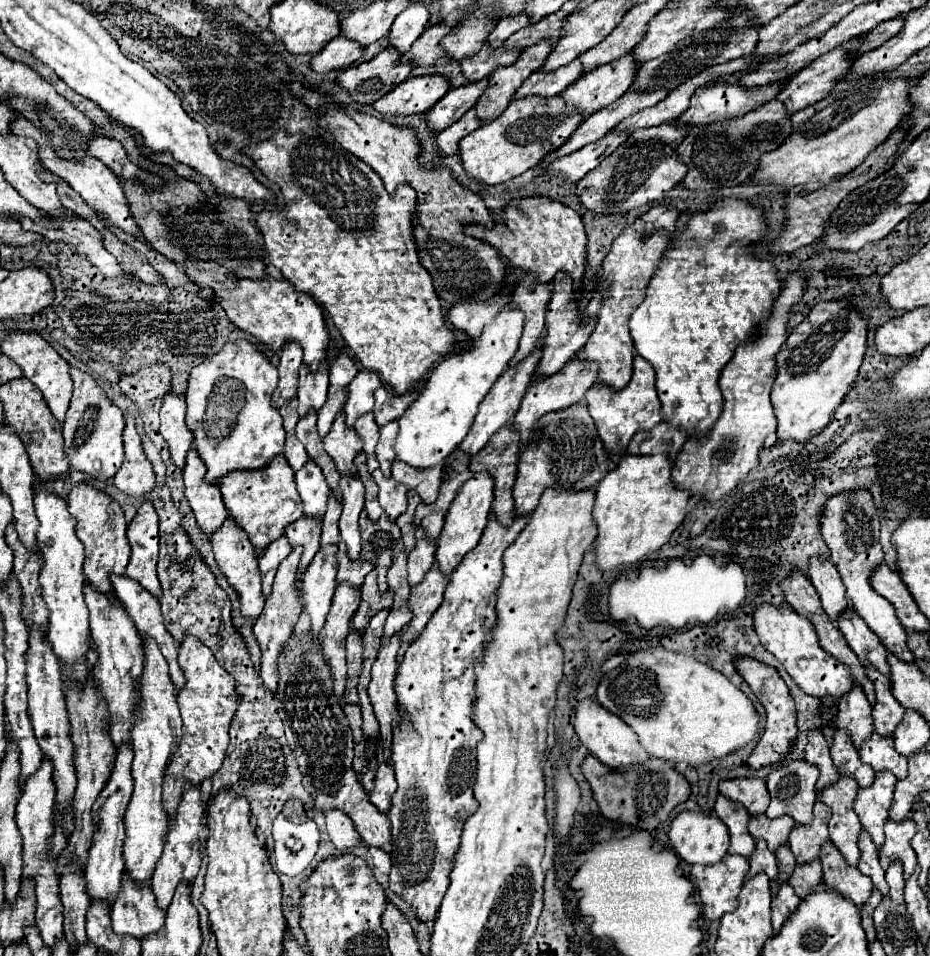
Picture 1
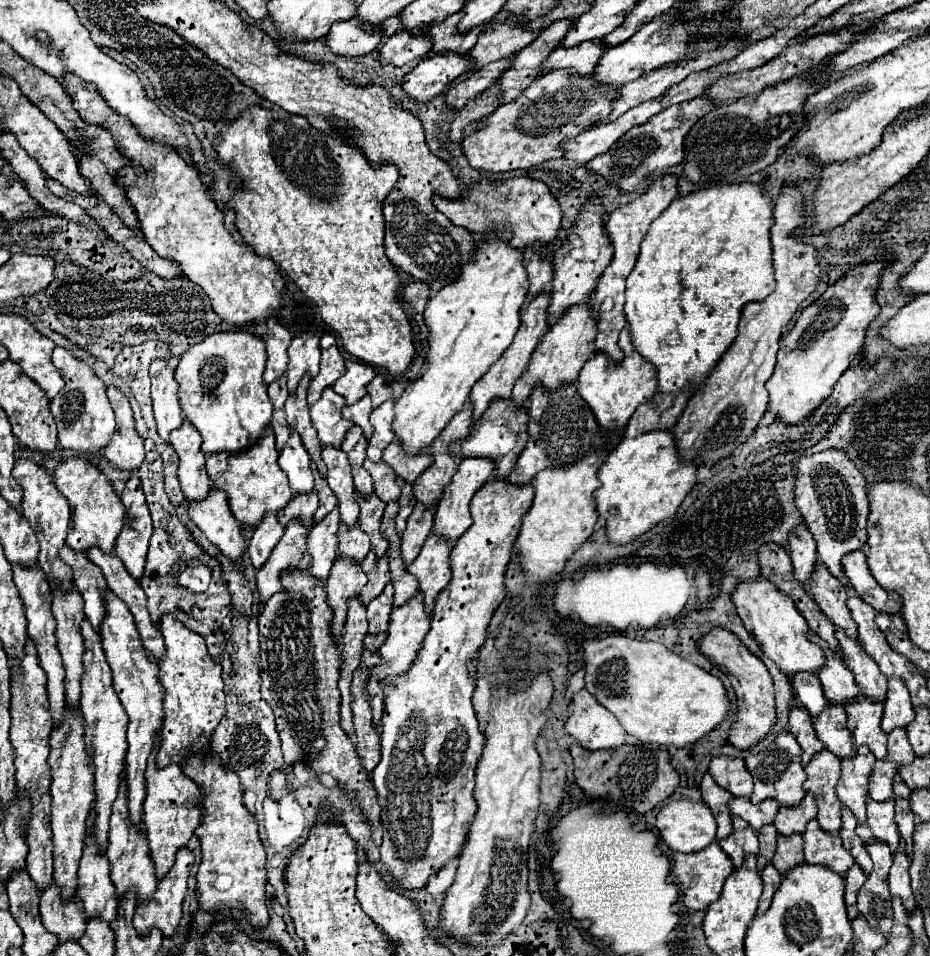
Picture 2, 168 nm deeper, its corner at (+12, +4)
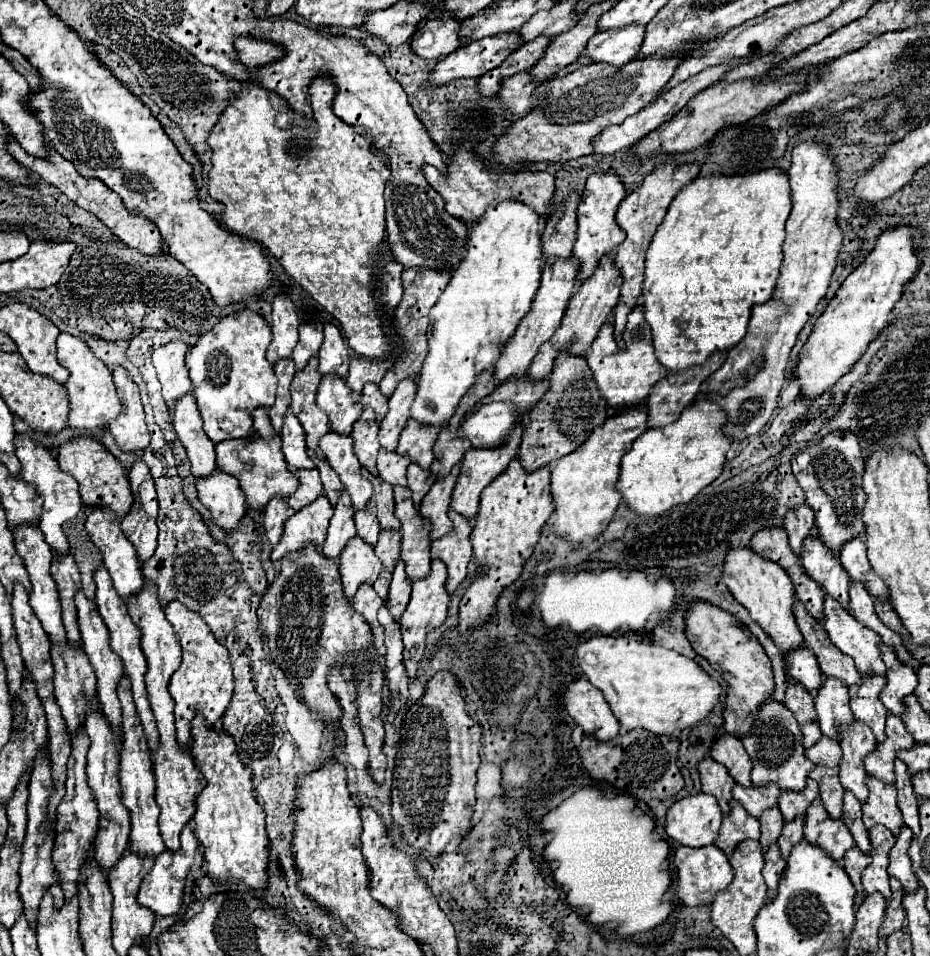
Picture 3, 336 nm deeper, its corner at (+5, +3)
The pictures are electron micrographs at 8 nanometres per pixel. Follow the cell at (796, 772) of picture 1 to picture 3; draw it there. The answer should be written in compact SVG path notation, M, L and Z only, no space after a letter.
M768 698L766 702L762 702L750 734L742 736L742 744L752 760L750 778L754 786L766 786L774 782L786 790L804 790L806 778L814 768L814 764L804 754L802 732L794 714L782 702L776 702L774 698Z

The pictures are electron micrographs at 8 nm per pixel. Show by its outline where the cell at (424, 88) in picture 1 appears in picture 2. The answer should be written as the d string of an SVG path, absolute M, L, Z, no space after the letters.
M443 53L429 59L423 59L411 73L405 75L405 81L401 83L401 89L407 93L413 101L429 101L437 97L437 93L443 93L445 87L469 71L469 61L461 55Z

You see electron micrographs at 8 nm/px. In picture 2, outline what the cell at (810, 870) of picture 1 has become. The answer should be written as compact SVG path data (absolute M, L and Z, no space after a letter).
M779 835L777 851L775 851L775 857L771 863L775 865L775 869L781 875L789 873L789 869L795 869L795 865L805 863L805 859L803 859L803 837L801 835L793 835L793 837Z

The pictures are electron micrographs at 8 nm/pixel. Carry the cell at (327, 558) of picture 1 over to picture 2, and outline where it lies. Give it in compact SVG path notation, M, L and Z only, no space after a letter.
M333 509L321 523L315 523L307 537L307 553L311 555L309 573L321 581L329 577L329 569L337 557L339 511Z

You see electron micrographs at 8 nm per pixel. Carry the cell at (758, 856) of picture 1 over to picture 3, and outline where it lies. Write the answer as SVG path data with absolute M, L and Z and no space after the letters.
M732 800L730 802L730 814L724 816L722 826L720 826L720 834L716 838L716 844L726 856L732 854L732 850L736 848L738 842L752 838L758 840L760 838L760 824L756 818L752 818L742 806L740 802Z

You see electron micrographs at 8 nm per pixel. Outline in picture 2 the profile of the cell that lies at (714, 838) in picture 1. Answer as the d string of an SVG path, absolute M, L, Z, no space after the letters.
M669 801L657 813L657 829L669 849L697 853L715 841L717 823L703 801Z

